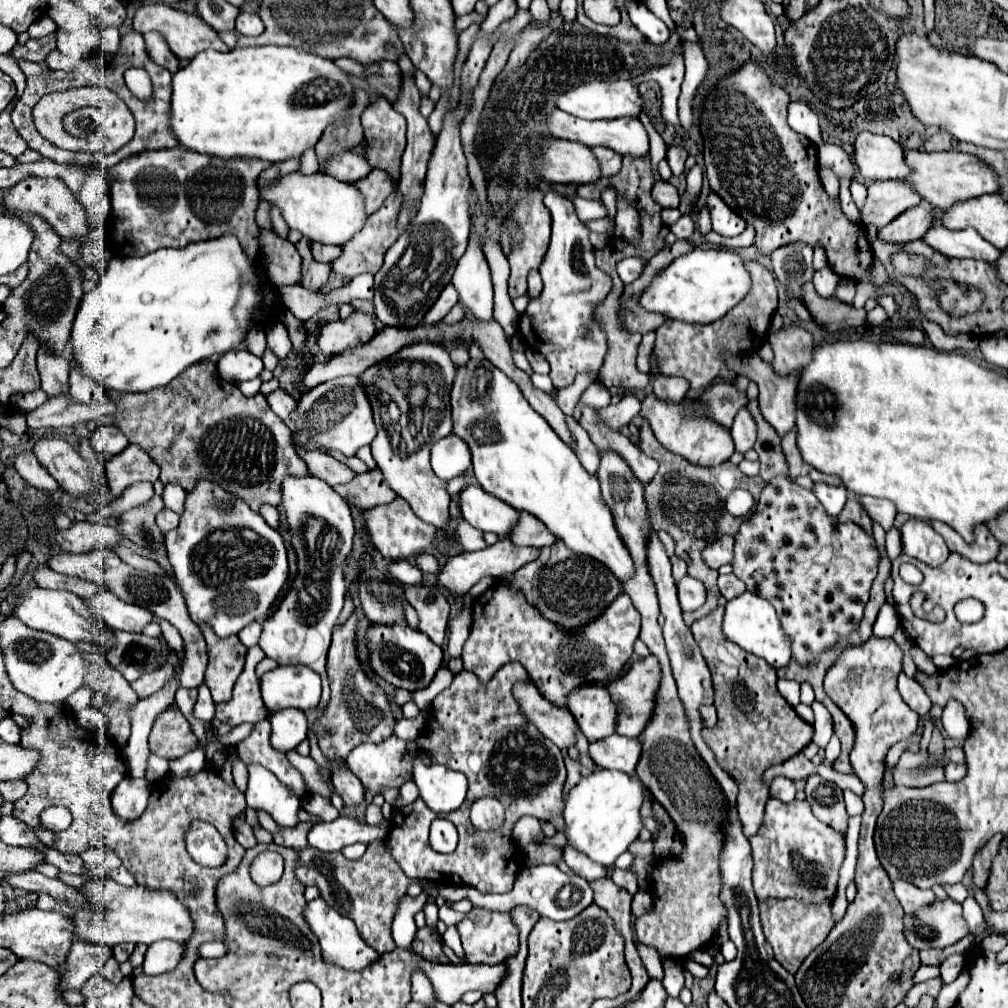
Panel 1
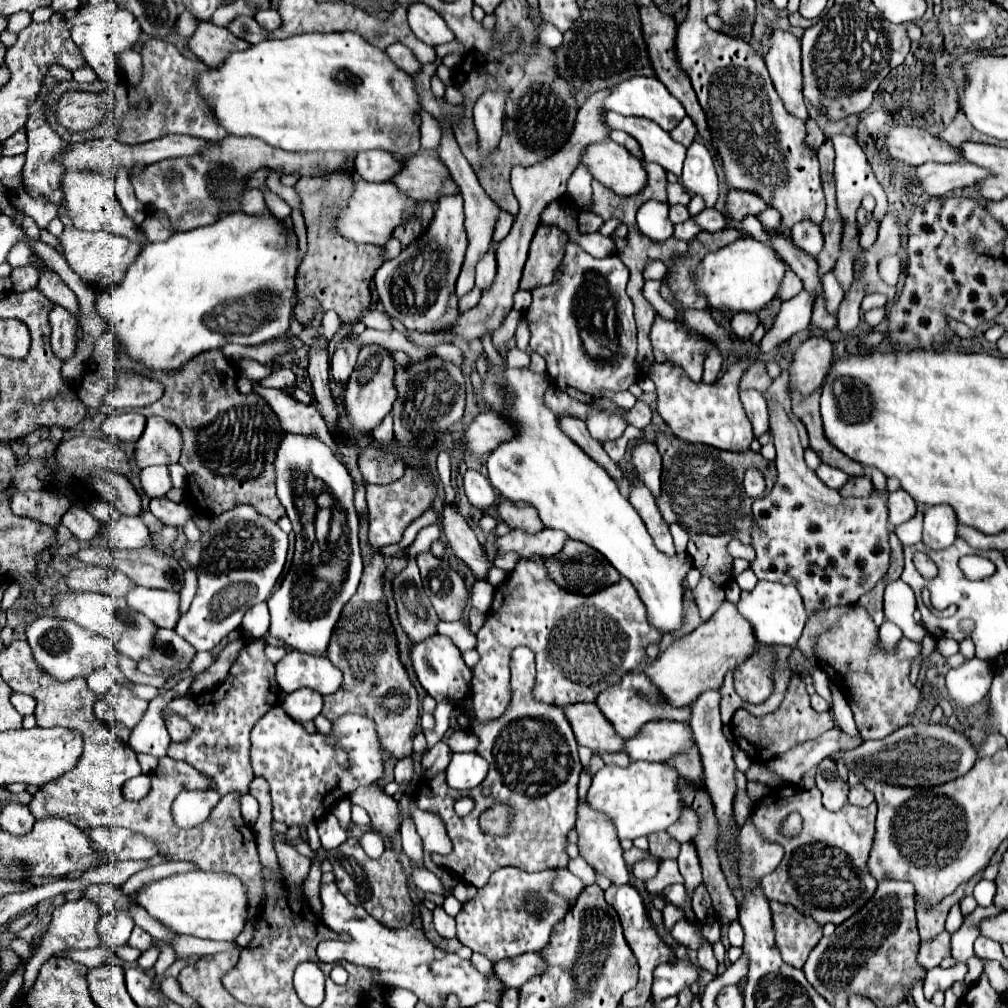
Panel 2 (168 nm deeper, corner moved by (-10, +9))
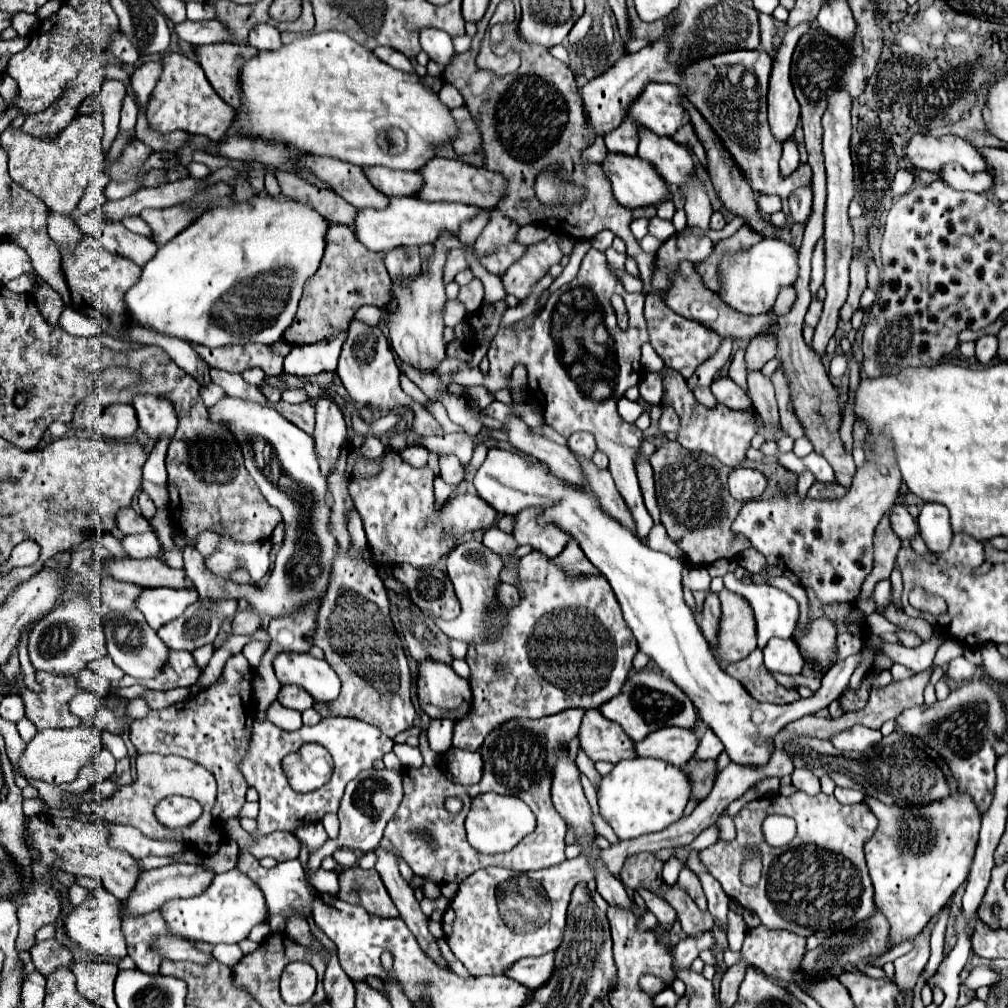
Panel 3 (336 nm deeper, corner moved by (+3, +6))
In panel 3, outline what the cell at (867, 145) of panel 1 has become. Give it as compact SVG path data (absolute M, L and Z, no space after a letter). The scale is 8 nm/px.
M913 135L905 155L917 169L927 169L931 173L939 173L947 163L959 163L967 171L991 169L981 151L957 135L945 135L939 139L931 135Z

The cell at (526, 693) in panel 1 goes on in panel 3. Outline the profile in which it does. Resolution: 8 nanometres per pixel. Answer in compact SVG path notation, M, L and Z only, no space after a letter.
M589 709L583 717L579 739L583 751L593 761L619 763L621 759L635 759L635 743L621 729L619 723L605 719L599 709Z

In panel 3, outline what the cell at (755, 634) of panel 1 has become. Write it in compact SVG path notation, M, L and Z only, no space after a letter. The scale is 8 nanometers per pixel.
M727 573L723 577L723 583L725 583L725 589L743 595L749 601L749 605L751 605L751 609L755 613L755 621L757 621L759 649L763 649L771 637L789 639L793 635L793 631L797 627L797 621L799 621L799 603L791 595L787 595L785 591L775 589L773 585L767 585L767 583L757 585L757 583L745 581L745 579L737 579L733 573Z

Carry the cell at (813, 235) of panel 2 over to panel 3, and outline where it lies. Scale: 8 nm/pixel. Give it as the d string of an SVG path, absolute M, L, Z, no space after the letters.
M811 185L799 187L789 195L789 209L791 209L791 221L793 223L805 223L811 215L811 203L813 203L813 191Z

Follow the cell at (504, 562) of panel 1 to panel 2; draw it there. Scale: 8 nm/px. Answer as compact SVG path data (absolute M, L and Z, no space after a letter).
M544 528L544 532L538 532L532 536L528 536L526 532L512 530L510 534L496 540L496 550L500 554L516 552L520 558L530 558L530 556L548 558L548 556L554 556L556 552L560 552L560 548L564 546L566 540L568 540L568 536L564 536L564 532L560 532L560 530Z

